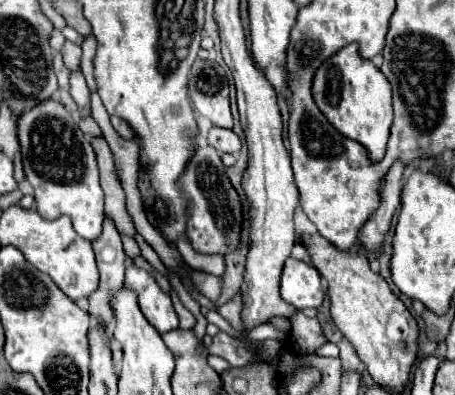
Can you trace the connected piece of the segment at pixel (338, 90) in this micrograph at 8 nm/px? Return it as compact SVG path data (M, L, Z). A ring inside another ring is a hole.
M352 42L326 58L312 80L312 96L328 122L346 138L366 146L372 160L382 160L392 128L392 88L380 68L362 58L358 44Z

